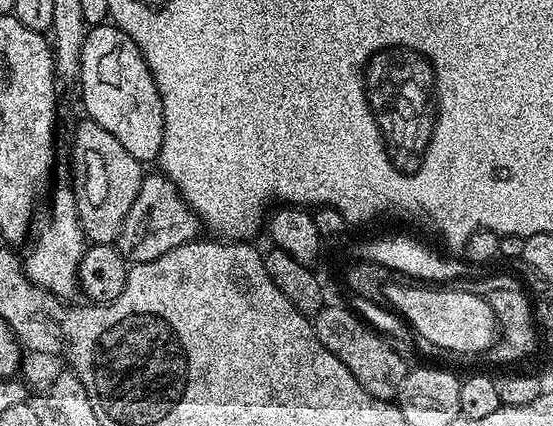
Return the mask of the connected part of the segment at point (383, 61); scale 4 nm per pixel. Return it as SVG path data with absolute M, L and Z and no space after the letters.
M384 47L369 58L365 72L365 100L393 163L400 171L417 171L437 123L433 66L418 51Z

